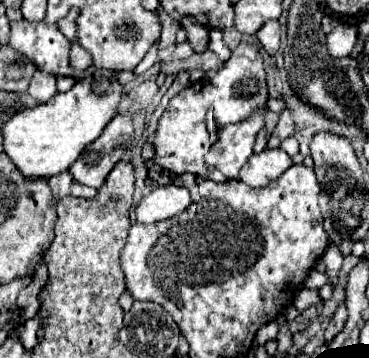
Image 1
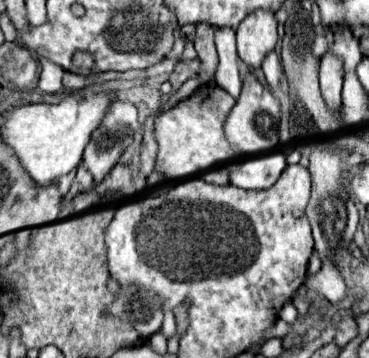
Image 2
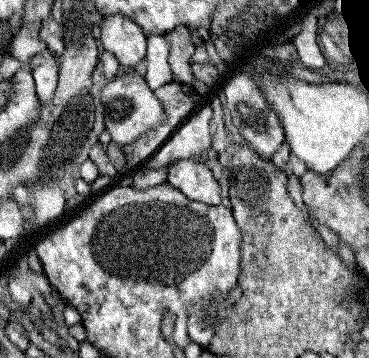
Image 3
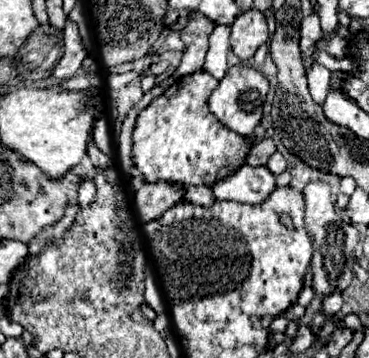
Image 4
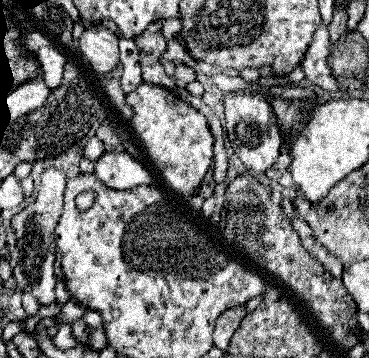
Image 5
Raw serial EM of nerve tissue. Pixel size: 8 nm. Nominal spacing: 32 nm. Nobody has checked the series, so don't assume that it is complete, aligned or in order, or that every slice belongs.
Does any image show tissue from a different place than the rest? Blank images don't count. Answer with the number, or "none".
none

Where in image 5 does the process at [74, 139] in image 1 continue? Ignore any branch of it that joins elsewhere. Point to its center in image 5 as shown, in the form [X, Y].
[336, 138]

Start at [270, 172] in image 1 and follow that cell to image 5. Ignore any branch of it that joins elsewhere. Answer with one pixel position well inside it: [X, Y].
[117, 171]

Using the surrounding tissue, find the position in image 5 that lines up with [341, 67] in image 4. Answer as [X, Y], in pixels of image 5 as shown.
[24, 47]

